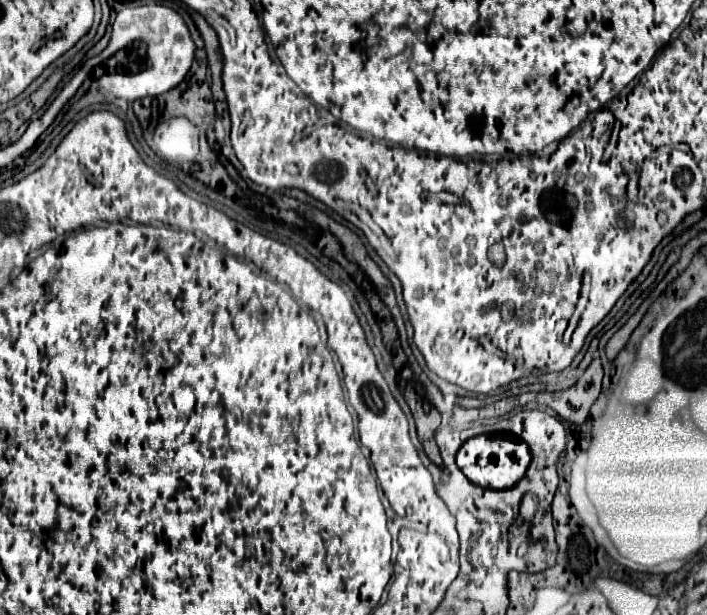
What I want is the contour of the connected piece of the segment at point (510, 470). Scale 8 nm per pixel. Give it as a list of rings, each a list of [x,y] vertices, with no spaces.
[[[479,435],[469,439],[457,453],[457,467],[461,473],[475,485],[485,489],[509,489],[513,487],[525,473],[529,465],[529,449],[523,441],[511,435]]]

